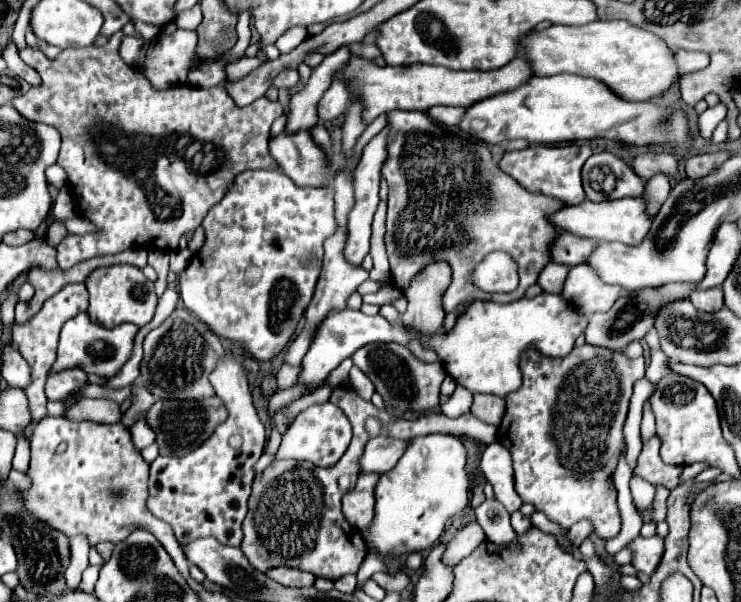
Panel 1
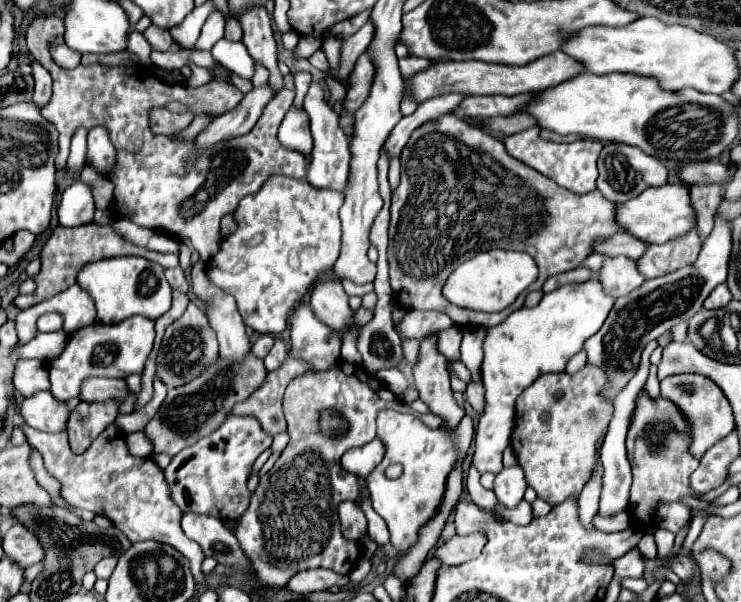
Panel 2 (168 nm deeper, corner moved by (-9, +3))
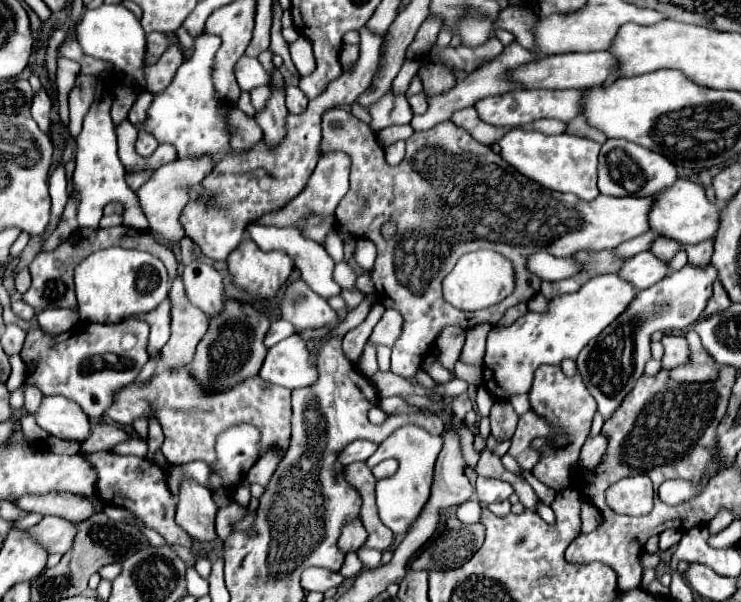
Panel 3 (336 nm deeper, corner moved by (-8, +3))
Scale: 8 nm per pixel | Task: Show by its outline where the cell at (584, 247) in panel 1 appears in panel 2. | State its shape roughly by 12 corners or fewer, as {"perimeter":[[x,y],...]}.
{"perimeter":[[623,232],[595,246],[605,256],[637,260],[647,242]]}

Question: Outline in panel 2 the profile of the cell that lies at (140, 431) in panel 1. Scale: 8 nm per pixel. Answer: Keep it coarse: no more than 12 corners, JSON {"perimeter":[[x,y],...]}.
{"perimeter":[[143,432],[127,436],[133,456],[151,456],[151,442]]}

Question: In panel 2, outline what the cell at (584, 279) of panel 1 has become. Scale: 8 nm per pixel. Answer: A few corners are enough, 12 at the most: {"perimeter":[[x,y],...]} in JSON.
{"perimeter":[[627,256],[607,258],[597,278],[613,298],[645,282]]}

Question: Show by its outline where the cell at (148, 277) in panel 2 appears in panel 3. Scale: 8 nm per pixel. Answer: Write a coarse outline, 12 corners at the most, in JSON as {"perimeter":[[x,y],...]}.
{"perimeter":[[106,248],[74,270],[80,320],[152,312],[162,260]]}

